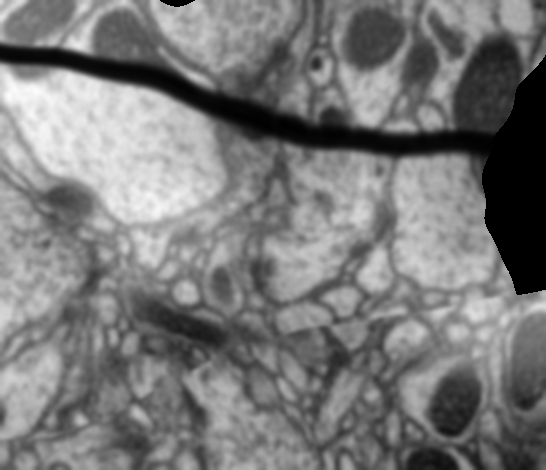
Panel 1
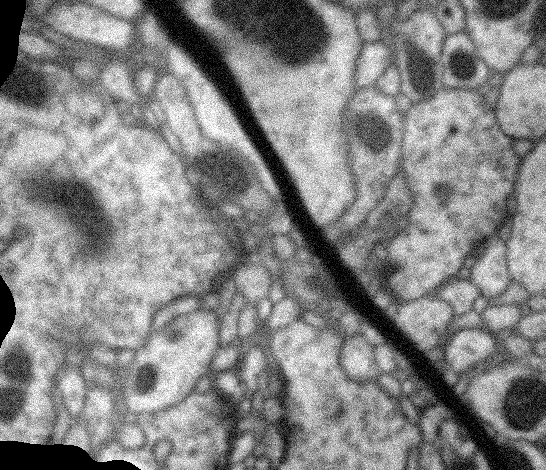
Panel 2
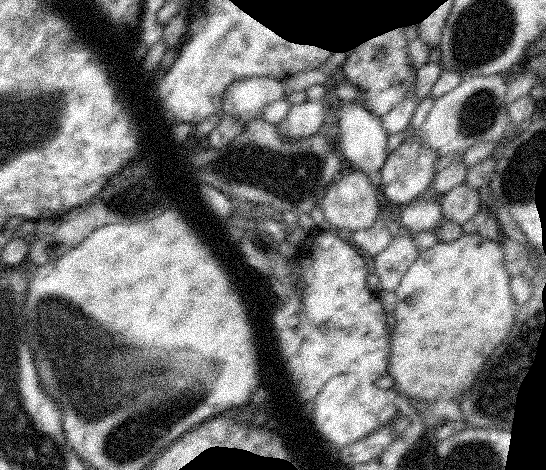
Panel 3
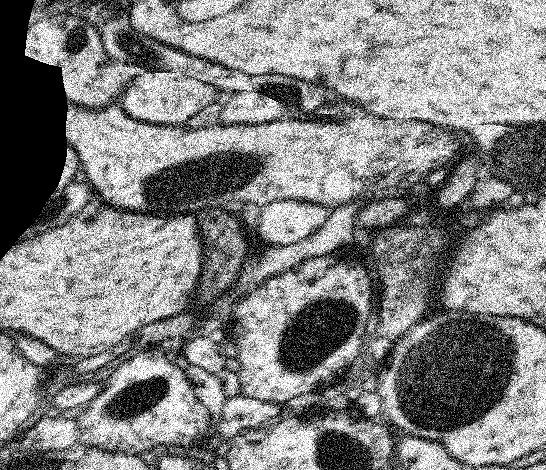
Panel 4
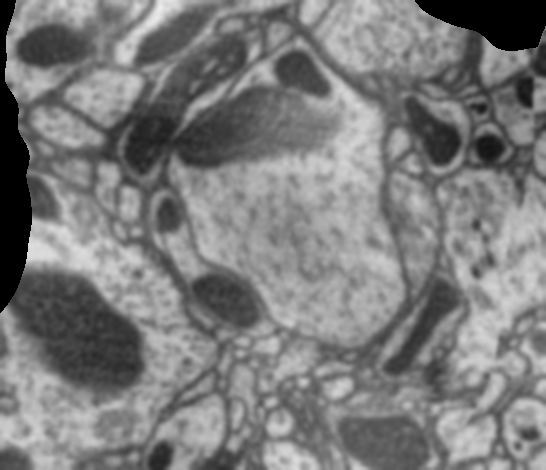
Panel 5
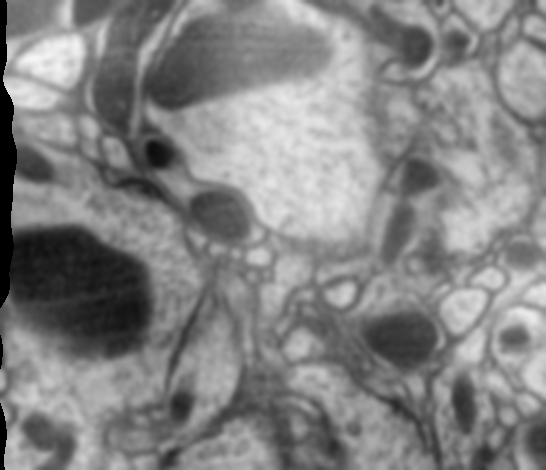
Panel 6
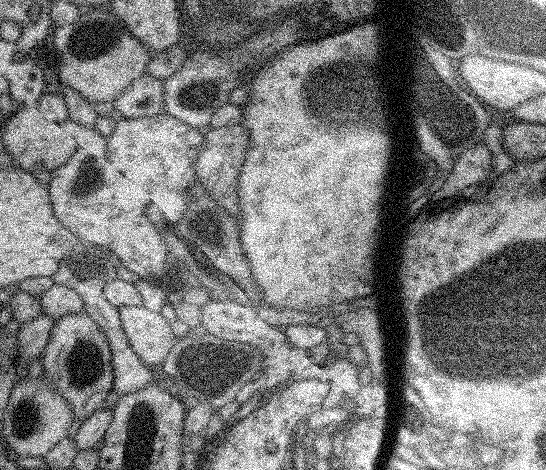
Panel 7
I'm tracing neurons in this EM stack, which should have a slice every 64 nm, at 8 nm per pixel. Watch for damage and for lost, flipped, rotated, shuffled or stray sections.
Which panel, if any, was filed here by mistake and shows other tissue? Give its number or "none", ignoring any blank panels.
4

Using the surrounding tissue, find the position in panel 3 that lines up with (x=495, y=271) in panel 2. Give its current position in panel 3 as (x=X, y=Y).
(x=396, y=267)

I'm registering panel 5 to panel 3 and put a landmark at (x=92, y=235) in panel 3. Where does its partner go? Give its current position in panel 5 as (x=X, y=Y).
(x=192, y=243)

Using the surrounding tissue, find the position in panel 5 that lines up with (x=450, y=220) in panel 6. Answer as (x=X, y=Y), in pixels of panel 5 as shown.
(x=468, y=340)

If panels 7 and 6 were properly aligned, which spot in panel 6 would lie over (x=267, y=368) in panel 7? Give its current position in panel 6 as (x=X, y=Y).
(x=356, y=349)

